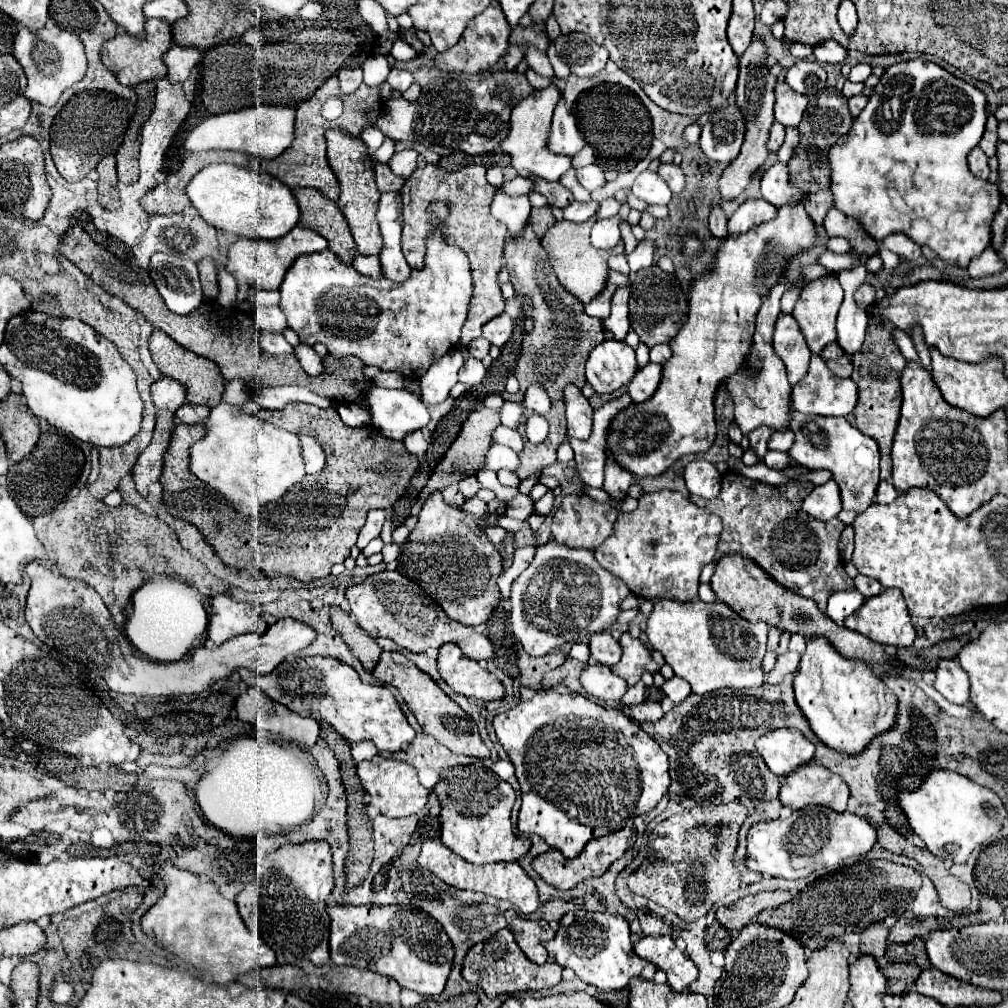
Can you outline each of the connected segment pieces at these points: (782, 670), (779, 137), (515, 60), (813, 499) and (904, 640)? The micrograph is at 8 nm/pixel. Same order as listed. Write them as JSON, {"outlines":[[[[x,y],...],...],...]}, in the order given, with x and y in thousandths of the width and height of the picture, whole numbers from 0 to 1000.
{"outlines":[[[[780,646],[778,650],[772,650],[768,664],[760,670],[760,678],[764,678],[764,680],[776,678],[776,674],[778,674],[780,670],[792,666],[792,660],[794,660],[794,650],[792,650],[792,648]]],[[[768,122],[764,128],[764,136],[760,140],[760,148],[764,150],[764,156],[768,156],[768,152],[776,144],[776,140],[778,140],[778,126],[774,122]]],[[[506,45],[504,47],[504,51],[502,51],[502,55],[500,55],[500,63],[502,63],[502,68],[510,68],[516,61],[518,61],[518,51],[514,51],[510,45]]],[[[821,477],[819,481],[808,483],[808,487],[798,495],[796,505],[810,515],[821,517],[825,513],[831,513],[835,507],[835,495],[833,495],[833,483],[829,477]]],[[[879,584],[869,592],[863,592],[855,598],[853,604],[849,604],[845,610],[839,612],[837,620],[845,626],[851,626],[853,630],[859,630],[863,636],[873,640],[885,640],[885,642],[903,642],[909,634],[909,626],[903,618],[901,602],[891,584]]]]}

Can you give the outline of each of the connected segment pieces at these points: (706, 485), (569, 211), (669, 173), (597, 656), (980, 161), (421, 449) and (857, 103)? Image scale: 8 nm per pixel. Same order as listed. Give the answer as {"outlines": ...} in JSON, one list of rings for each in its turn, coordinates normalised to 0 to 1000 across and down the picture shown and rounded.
{"outlines":[[[[688,455],[679,465],[679,475],[685,491],[708,495],[714,489],[714,467],[700,455]]],[[[567,199],[563,205],[560,205],[560,217],[563,219],[571,219],[571,221],[577,221],[577,219],[583,219],[593,207],[593,201],[573,201],[573,199]]],[[[655,162],[655,166],[653,166],[651,172],[663,182],[663,186],[667,188],[669,193],[673,193],[679,188],[679,184],[681,184],[677,168],[673,164],[669,164],[669,162]]],[[[597,626],[597,628],[589,628],[585,632],[585,648],[587,648],[589,656],[607,662],[613,658],[615,650],[617,650],[617,642],[605,628]]],[[[966,146],[960,154],[960,166],[962,170],[972,176],[972,178],[978,178],[982,174],[982,166],[980,166],[980,156],[978,152],[972,148],[972,146]]],[[[411,428],[411,430],[403,432],[403,434],[399,436],[399,439],[401,439],[403,447],[405,447],[405,449],[409,449],[409,451],[413,451],[415,455],[419,455],[419,453],[421,453],[423,443],[425,443],[425,439],[423,439],[423,436],[421,436],[419,428]]],[[[847,94],[847,96],[843,96],[841,98],[841,106],[843,106],[845,116],[851,116],[853,110],[859,106],[859,102],[861,102],[861,96],[859,94]]]]}

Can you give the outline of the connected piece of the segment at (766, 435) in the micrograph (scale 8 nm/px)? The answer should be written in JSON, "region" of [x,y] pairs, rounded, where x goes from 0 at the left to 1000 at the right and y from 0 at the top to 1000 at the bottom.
{"region":[[[760,422],[750,424],[750,426],[742,432],[742,434],[744,434],[744,443],[750,447],[750,451],[752,451],[754,457],[756,457],[760,445],[762,445],[762,436],[764,436],[766,432],[768,432],[768,426],[766,426],[766,424],[760,424]]]}

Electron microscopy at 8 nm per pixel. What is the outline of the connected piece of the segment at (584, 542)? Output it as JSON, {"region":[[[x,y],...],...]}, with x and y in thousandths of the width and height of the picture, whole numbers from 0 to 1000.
{"region":[[[562,491],[558,501],[550,509],[548,533],[556,541],[579,543],[591,547],[609,529],[609,517],[611,517],[611,505],[607,505],[605,501],[599,501],[583,491]]]}

